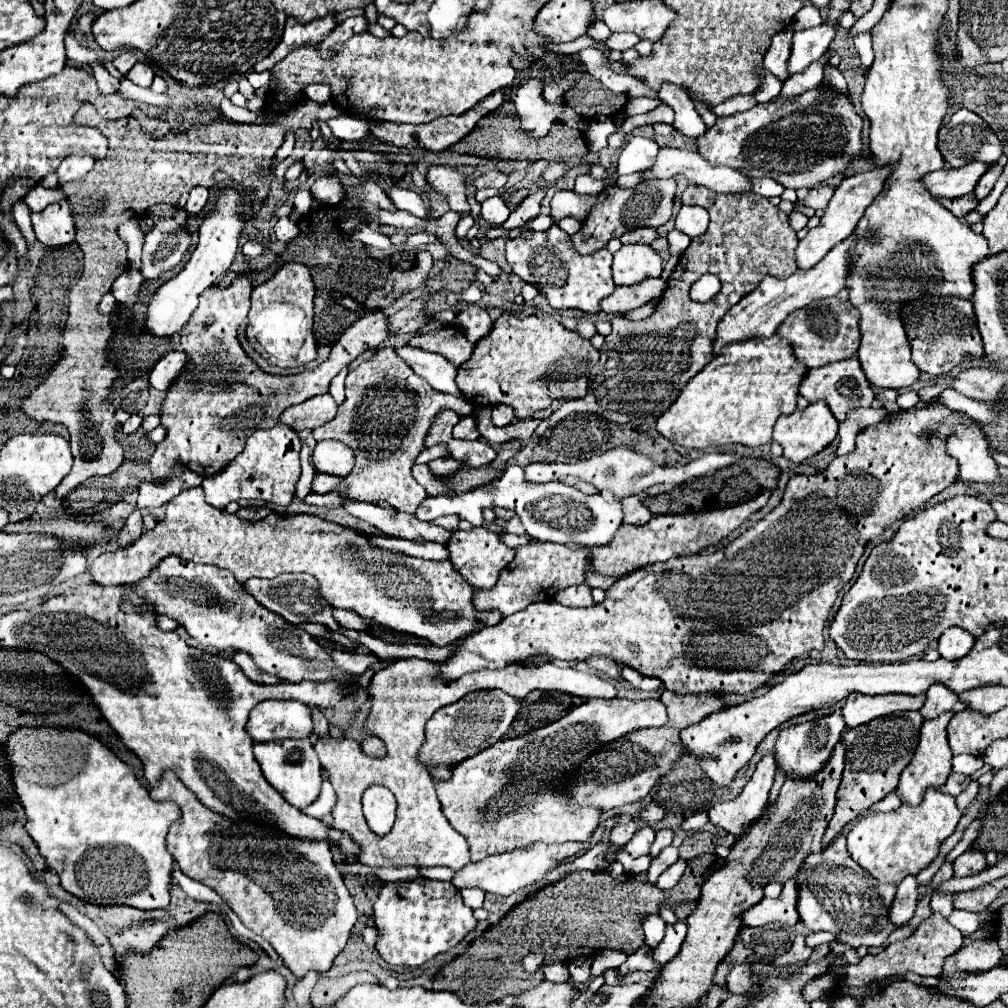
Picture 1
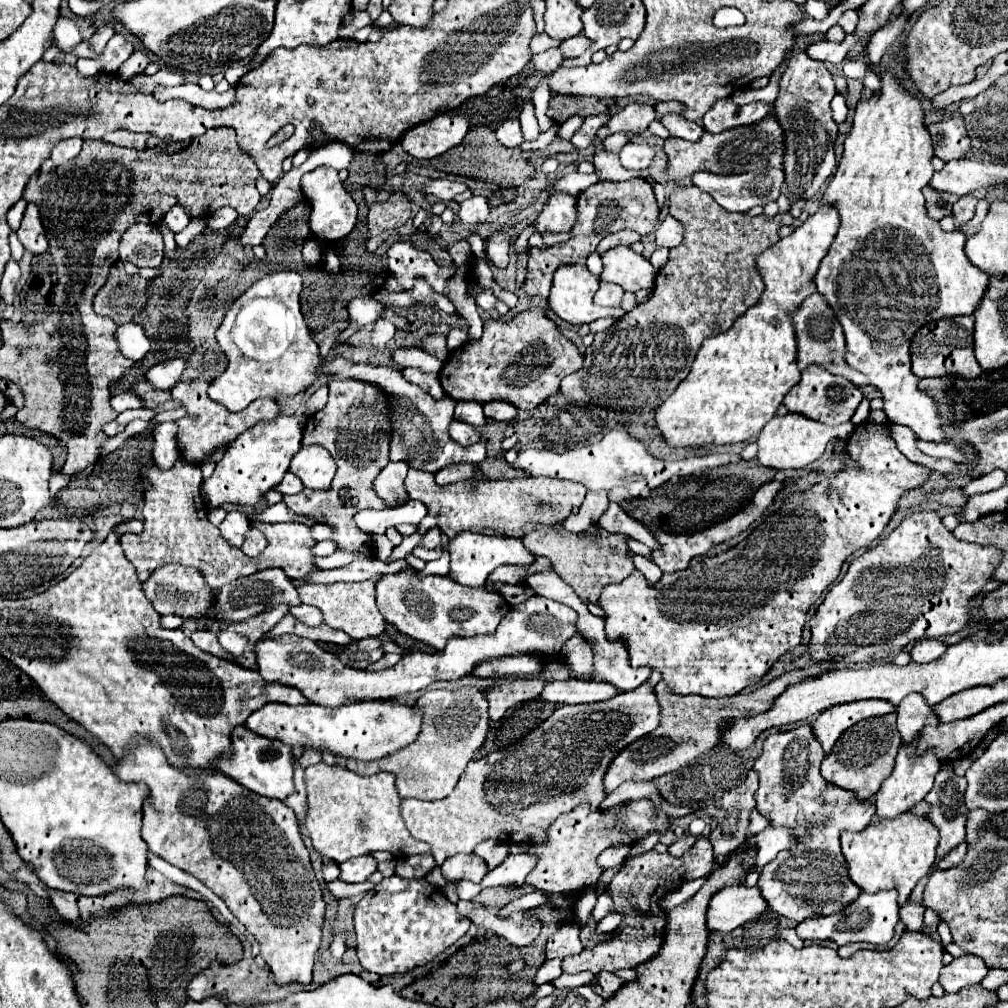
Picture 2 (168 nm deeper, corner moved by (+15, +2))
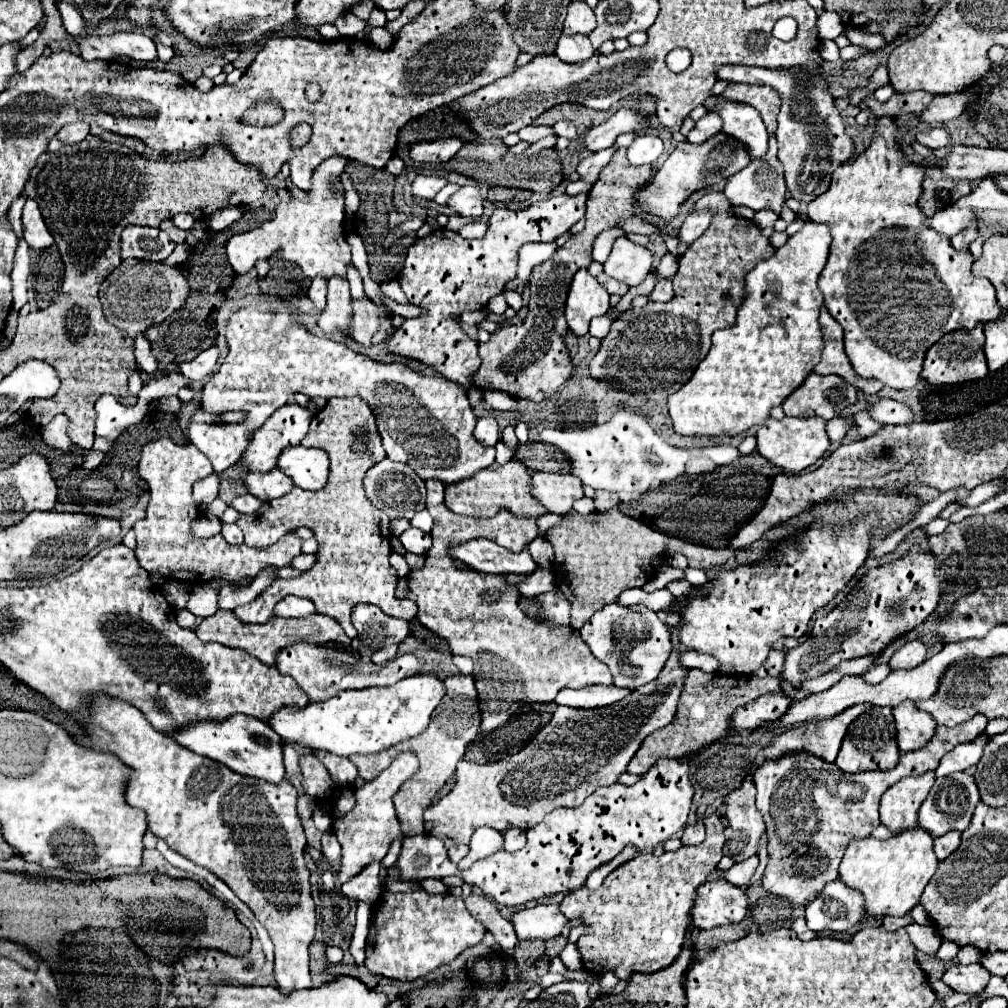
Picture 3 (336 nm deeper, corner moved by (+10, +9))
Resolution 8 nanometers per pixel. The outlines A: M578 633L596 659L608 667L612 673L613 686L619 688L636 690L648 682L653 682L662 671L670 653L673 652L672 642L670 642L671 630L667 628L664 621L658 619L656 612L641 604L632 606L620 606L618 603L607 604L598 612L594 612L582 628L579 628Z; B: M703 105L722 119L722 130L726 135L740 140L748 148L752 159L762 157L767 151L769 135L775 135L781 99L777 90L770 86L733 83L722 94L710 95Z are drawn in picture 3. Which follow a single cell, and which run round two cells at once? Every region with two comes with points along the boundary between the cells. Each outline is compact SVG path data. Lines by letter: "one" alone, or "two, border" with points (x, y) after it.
A: one
B: two, border (721, 95), (728, 100), (750, 103), (758, 111), (769, 134)

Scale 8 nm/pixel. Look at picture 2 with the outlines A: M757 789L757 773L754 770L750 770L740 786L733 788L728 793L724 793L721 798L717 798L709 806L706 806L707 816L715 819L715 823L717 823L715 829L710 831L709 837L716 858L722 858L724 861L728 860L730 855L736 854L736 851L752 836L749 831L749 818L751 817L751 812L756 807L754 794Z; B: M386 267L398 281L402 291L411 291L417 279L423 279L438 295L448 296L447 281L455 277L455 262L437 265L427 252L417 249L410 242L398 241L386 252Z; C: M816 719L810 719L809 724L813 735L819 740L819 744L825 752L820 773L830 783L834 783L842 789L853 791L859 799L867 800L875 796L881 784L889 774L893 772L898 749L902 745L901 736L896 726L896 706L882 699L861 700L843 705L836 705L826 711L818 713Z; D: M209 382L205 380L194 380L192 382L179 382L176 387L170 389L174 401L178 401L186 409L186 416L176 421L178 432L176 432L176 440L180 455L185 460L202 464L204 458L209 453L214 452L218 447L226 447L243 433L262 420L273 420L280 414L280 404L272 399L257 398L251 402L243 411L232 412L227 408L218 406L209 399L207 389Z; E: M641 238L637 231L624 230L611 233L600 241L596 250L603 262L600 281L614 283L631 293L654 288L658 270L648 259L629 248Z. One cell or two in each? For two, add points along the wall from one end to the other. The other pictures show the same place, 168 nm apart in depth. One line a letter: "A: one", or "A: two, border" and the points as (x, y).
A: one
B: one
C: two, border (895, 712), (861, 719), (849, 726), (836, 739), (830, 753), (825, 756)
D: one
E: two, border (628, 246), (613, 246), (601, 256)

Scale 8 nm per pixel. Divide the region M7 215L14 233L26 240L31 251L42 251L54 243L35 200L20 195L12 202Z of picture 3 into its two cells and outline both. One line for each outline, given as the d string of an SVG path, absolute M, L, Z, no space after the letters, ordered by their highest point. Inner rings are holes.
M20 195L20 197L16 198L16 200L12 202L7 214L8 220L10 224L12 224L14 233L17 235L17 237L23 237L23 224L21 219L26 200L27 199L23 195Z
M26 200L21 222L23 224L23 238L31 251L39 252L52 246L54 238L50 235L40 207L35 200Z

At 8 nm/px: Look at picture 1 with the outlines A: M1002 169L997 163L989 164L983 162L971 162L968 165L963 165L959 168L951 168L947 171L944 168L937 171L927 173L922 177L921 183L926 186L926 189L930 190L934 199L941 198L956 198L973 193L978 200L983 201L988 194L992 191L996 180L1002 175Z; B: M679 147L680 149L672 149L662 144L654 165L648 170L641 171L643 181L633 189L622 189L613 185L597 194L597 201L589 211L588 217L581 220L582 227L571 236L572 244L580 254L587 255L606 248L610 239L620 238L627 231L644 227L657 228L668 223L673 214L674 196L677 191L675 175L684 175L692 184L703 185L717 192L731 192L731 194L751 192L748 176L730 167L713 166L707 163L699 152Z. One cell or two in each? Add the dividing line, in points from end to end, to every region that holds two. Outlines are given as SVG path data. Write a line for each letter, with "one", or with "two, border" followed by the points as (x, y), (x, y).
A: two, border (989, 164), (988, 168), (979, 177), (973, 191)
B: two, border (674, 177), (653, 177), (643, 180)

